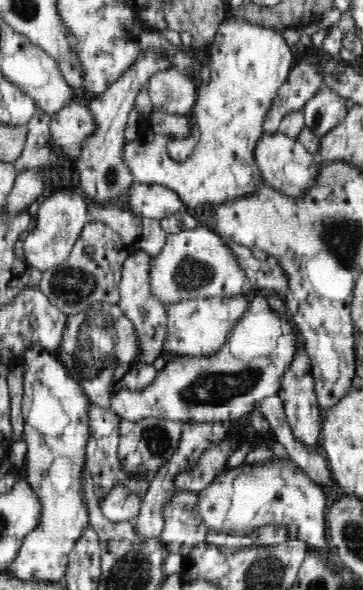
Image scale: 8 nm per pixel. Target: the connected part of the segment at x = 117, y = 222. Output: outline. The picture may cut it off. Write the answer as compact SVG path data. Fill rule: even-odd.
M93 202L87 204L89 219L109 225L121 235L127 245L131 243L136 245L142 234L141 218L125 211L123 207L100 207Z

